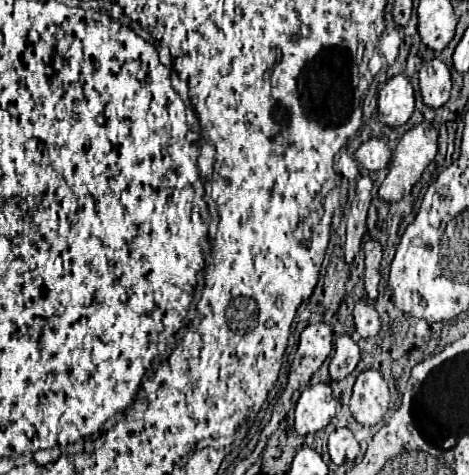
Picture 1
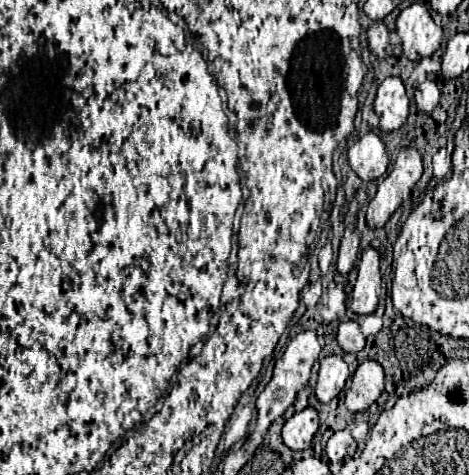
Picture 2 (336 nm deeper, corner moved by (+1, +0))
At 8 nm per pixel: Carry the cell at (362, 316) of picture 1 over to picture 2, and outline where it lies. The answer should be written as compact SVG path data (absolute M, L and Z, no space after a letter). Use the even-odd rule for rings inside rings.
M347 320L339 324L337 342L345 352L359 352L365 346L365 336L361 334L361 328L355 320Z

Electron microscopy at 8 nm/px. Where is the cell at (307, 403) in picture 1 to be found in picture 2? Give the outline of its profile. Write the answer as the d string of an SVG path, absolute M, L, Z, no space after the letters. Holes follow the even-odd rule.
M309 406L309 408L293 414L293 418L289 418L285 422L283 442L291 450L305 450L311 444L317 428L319 428L319 412Z

